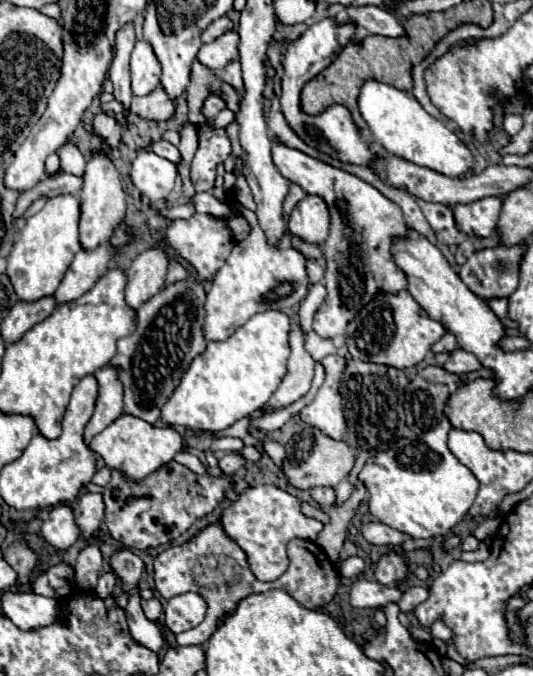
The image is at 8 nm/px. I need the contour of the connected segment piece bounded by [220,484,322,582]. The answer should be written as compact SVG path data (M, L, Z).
M262 484L248 488L240 498L222 512L220 522L226 534L236 540L248 556L250 570L258 580L276 580L286 572L286 544L292 538L316 540L322 530L322 522L308 518L300 512L300 500L276 484Z

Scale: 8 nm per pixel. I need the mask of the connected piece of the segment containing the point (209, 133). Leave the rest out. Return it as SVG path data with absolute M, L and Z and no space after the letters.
M200 128L200 146L190 164L190 180L196 192L210 192L214 188L216 166L230 156L230 140L226 130Z

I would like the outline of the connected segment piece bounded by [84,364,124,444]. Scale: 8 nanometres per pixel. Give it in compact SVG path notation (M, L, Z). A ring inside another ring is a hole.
M110 364L98 368L94 372L100 392L98 392L98 400L96 400L96 410L90 418L90 422L86 424L86 444L90 438L94 438L94 434L102 432L110 422L114 422L114 418L118 418L118 414L122 414L124 408L124 390L122 390L122 382L118 378L118 370Z

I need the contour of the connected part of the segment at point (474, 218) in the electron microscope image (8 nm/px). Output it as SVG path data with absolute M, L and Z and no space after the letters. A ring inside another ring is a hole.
M482 198L472 204L456 204L452 210L454 210L454 220L462 232L486 238L496 228L496 222L500 218L500 208L502 208L500 198Z

